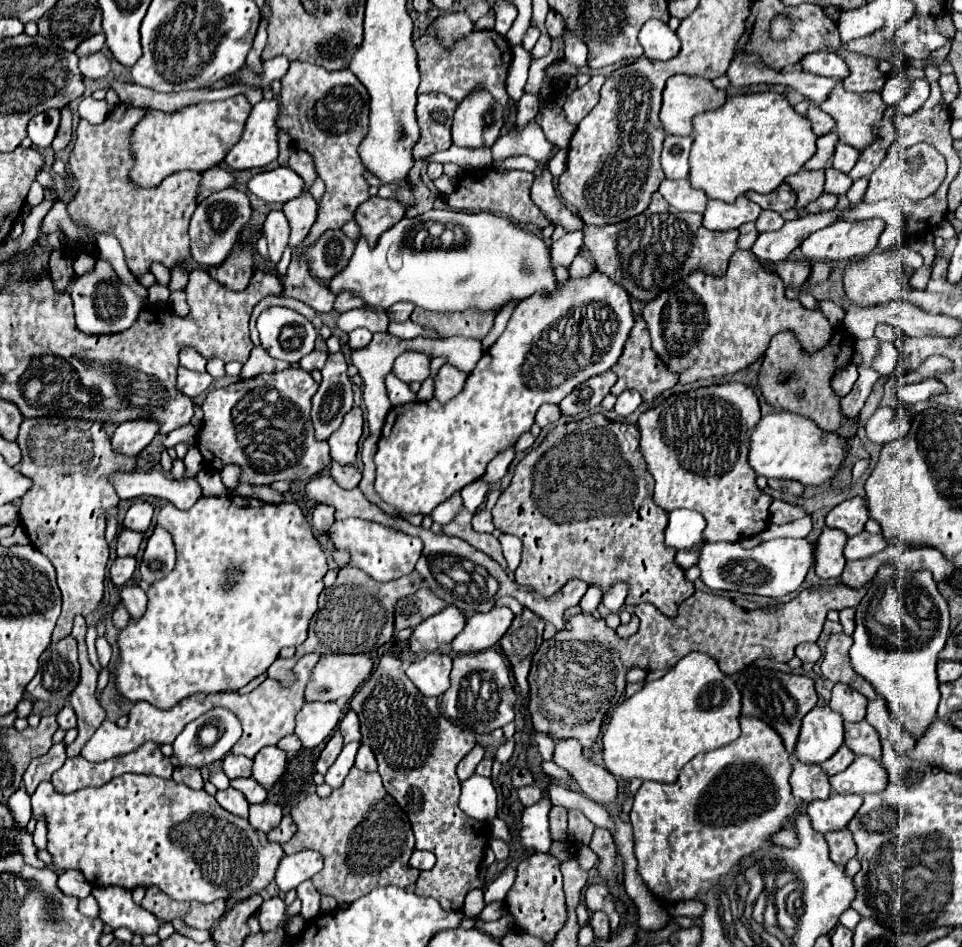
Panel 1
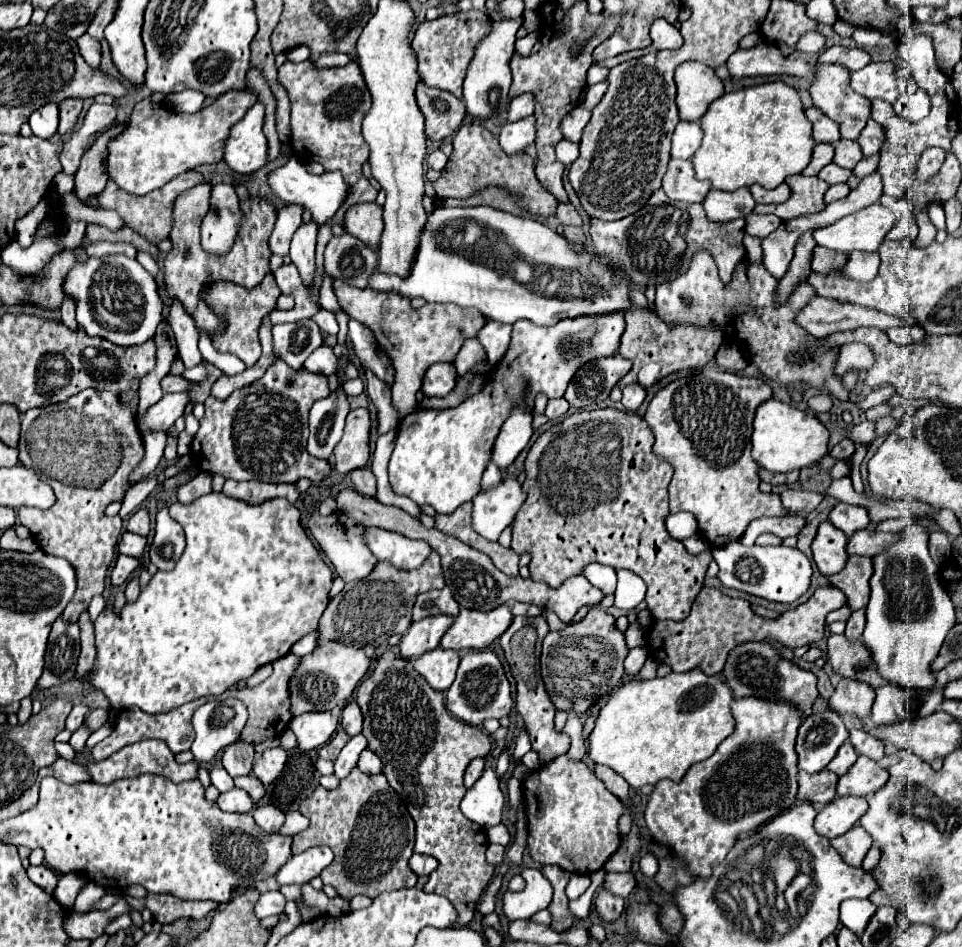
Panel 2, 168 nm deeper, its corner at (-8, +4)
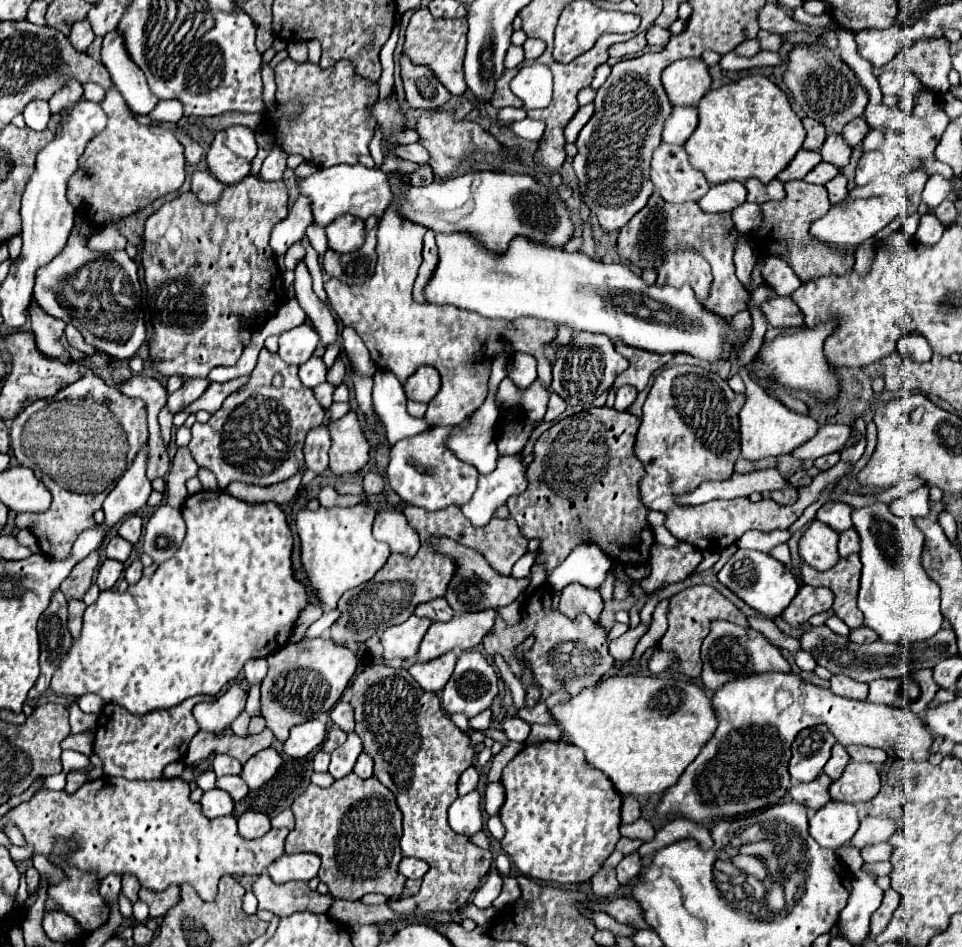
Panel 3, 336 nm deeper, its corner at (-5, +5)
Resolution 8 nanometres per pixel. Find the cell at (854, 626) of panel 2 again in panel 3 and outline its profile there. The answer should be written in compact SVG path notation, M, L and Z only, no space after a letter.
M868 627L854 629L854 631L850 633L850 641L852 641L852 643L858 643L858 645L864 645L864 643L874 643L876 639L878 639L878 635L876 635L872 629L868 629Z

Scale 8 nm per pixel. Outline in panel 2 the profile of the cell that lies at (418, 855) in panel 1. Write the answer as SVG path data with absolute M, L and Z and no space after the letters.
M413 854L409 860L409 866L417 876L429 876L437 868L437 860L427 854Z

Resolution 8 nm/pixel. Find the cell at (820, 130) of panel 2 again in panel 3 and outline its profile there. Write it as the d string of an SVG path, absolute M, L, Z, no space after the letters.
M804 117L802 119L802 125L806 129L806 141L802 145L802 149L808 149L808 151L818 151L826 139L826 129L824 125L820 125L816 119L810 119L810 117Z

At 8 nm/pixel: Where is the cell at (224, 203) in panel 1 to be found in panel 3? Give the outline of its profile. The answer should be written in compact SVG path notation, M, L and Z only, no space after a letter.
M194 171L190 191L192 191L202 203L214 203L214 201L220 197L222 189L224 189L224 187L222 187L208 171Z

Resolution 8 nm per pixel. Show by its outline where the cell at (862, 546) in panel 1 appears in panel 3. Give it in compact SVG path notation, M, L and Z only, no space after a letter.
M854 529L842 531L838 541L838 555L848 557L850 553L858 553L858 551L860 551L860 537L856 535L856 531Z

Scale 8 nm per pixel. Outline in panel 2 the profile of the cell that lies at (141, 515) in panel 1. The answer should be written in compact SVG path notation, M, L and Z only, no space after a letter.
M141 508L127 518L127 530L135 532L135 534L141 534L141 536L149 534L149 524L151 524L151 520L149 520L149 510L147 508Z

